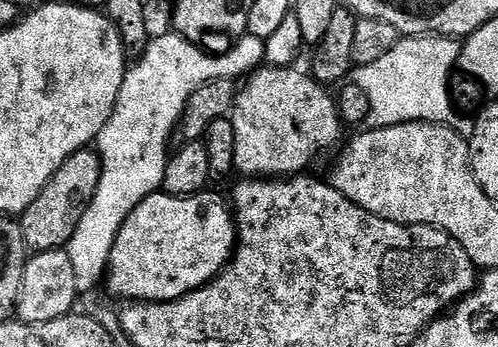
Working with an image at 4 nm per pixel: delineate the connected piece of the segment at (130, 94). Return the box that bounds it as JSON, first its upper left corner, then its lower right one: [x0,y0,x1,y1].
[64,32,266,292]

